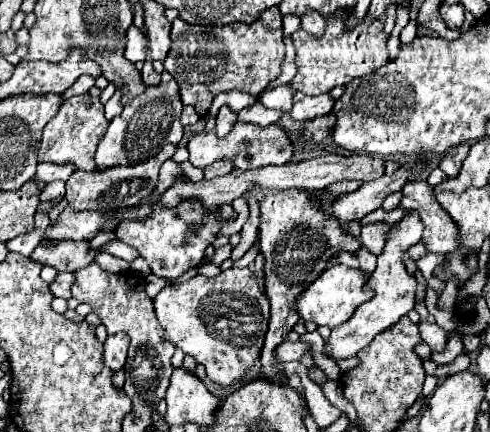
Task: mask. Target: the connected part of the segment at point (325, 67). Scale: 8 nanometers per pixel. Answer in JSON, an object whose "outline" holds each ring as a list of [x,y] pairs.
{"outline":[[[329,20],[323,36],[313,36],[305,30],[295,32],[293,44],[297,48],[297,74],[289,86],[277,86],[261,94],[261,104],[267,108],[277,108],[281,112],[291,110],[291,96],[299,90],[303,94],[315,96],[329,92],[335,86],[345,86],[353,78],[365,76],[383,64],[389,62],[387,50],[387,34],[383,32],[383,24],[379,20],[363,20],[353,30],[345,30],[345,20]]]}

